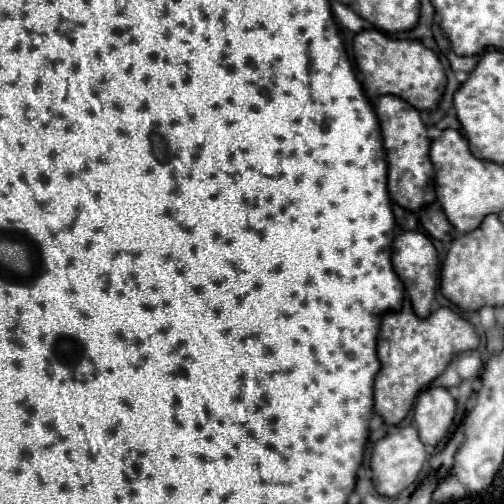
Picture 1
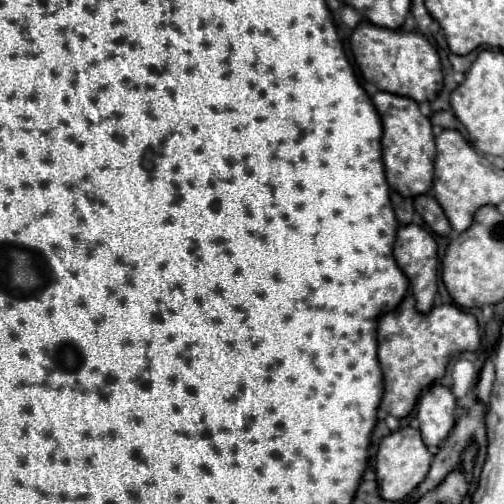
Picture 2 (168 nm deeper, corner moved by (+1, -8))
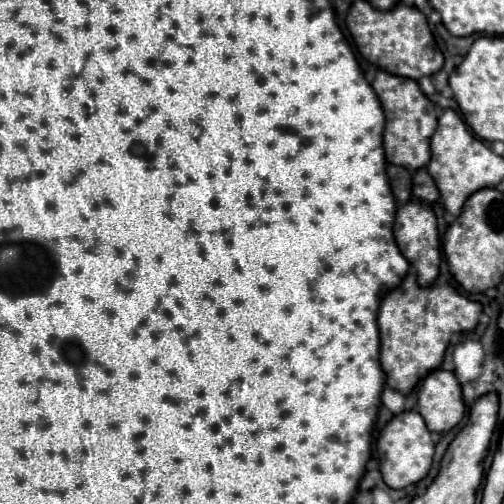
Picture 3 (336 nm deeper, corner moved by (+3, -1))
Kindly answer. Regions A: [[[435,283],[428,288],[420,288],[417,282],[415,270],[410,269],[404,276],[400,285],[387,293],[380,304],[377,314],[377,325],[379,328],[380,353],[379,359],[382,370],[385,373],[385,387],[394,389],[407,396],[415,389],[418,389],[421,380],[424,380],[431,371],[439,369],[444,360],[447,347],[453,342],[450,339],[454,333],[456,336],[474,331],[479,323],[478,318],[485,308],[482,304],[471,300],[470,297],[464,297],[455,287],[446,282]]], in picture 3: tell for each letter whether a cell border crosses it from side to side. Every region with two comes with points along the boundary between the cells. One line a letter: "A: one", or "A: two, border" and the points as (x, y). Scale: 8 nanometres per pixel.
A: one

